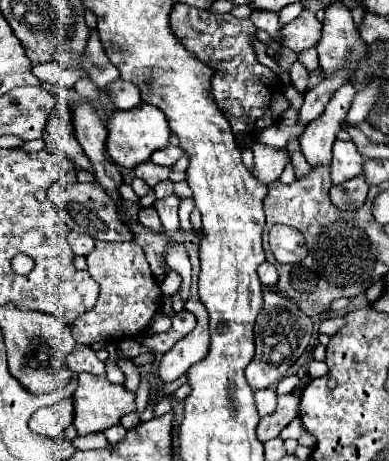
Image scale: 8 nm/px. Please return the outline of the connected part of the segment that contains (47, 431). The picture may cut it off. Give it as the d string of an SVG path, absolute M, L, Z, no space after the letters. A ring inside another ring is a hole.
M64 397L60 403L56 403L52 407L38 409L30 417L30 429L38 435L56 439L62 433L62 429L72 423L72 417L74 417L72 397Z

